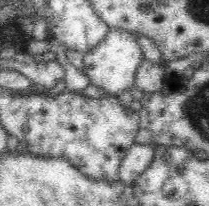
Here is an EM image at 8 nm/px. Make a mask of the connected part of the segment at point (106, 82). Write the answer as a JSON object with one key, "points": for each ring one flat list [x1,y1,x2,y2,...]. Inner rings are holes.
{"points":[[110,28,105,38,93,51,84,55,84,74,89,77,90,84,118,96,127,88,134,87,137,69,144,59,144,52,133,32,124,28]]}

